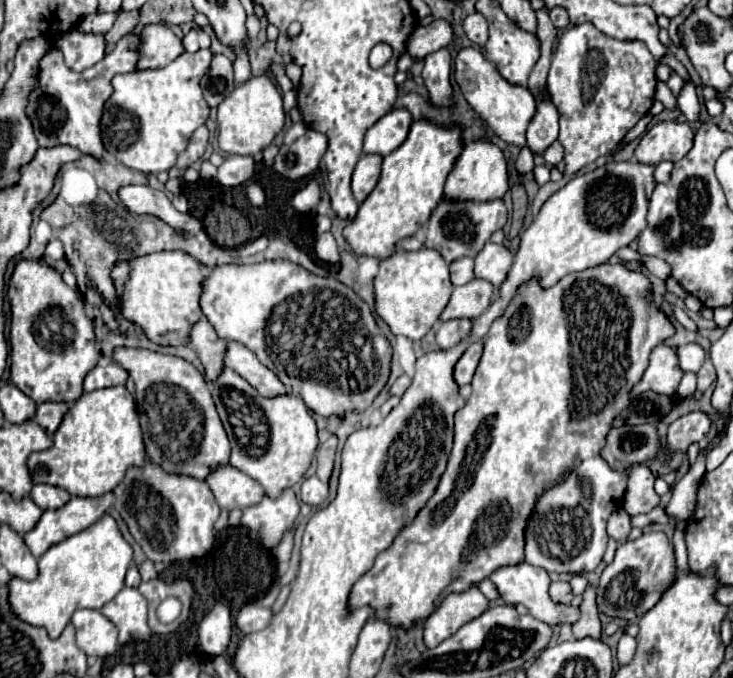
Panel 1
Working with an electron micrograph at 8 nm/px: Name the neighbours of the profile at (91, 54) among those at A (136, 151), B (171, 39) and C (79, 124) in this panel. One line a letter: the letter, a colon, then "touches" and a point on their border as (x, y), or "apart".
A: apart
B: apart
C: touches (75, 70)

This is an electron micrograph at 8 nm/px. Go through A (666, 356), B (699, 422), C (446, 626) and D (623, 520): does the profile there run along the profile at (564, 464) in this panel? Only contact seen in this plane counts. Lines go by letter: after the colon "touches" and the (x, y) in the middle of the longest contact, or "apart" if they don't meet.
A: touches (645, 370)
B: apart
C: touches (444, 598)
D: apart

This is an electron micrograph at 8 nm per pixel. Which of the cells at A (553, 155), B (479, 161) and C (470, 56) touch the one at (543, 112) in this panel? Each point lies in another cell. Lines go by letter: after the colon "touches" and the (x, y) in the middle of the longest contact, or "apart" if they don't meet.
A: touches (549, 146)
B: apart
C: touches (530, 123)

